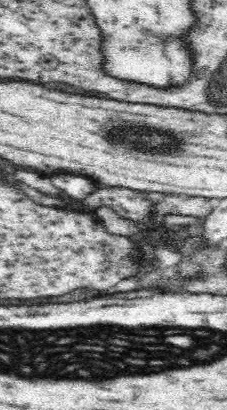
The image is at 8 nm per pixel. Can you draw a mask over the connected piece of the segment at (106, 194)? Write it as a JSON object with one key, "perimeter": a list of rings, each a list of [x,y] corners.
{"perimeter":[[[110,188],[94,190],[86,197],[86,207],[96,209],[101,205],[113,208],[119,216],[130,220],[143,221],[150,219],[150,223],[156,216],[149,209],[150,200],[146,200],[142,194],[128,188]]]}

